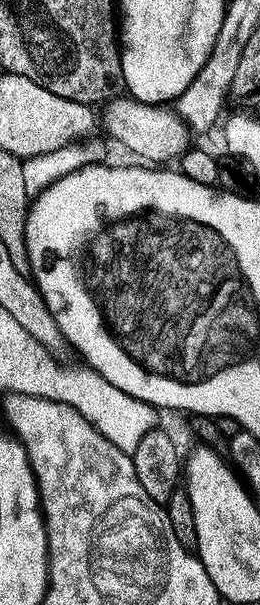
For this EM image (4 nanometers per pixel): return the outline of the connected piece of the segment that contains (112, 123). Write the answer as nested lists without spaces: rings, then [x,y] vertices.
[[[132,98],[110,100],[104,105],[99,120],[109,131],[110,141],[118,140],[129,152],[142,156],[145,162],[161,162],[180,157],[186,148],[190,147],[191,129],[176,111],[160,104],[144,104]]]

